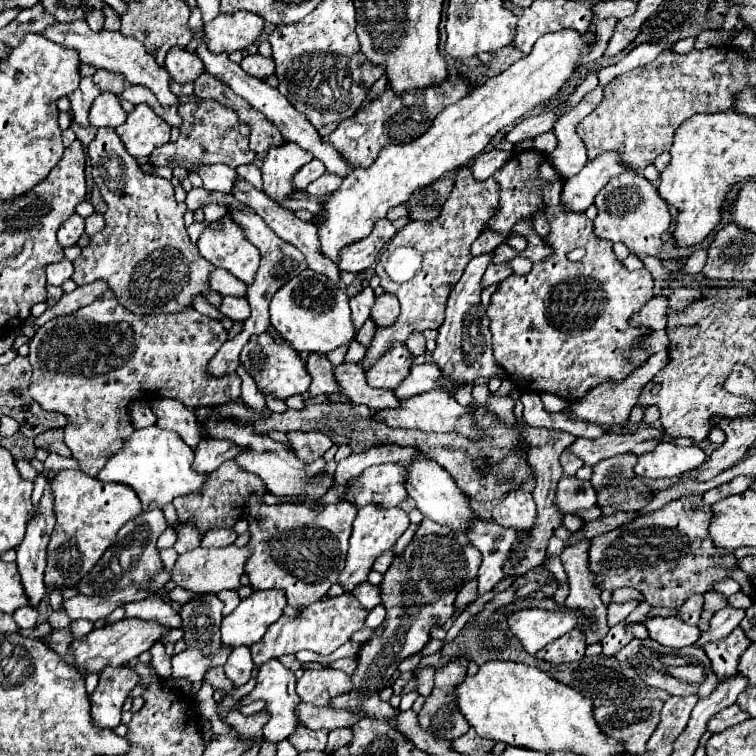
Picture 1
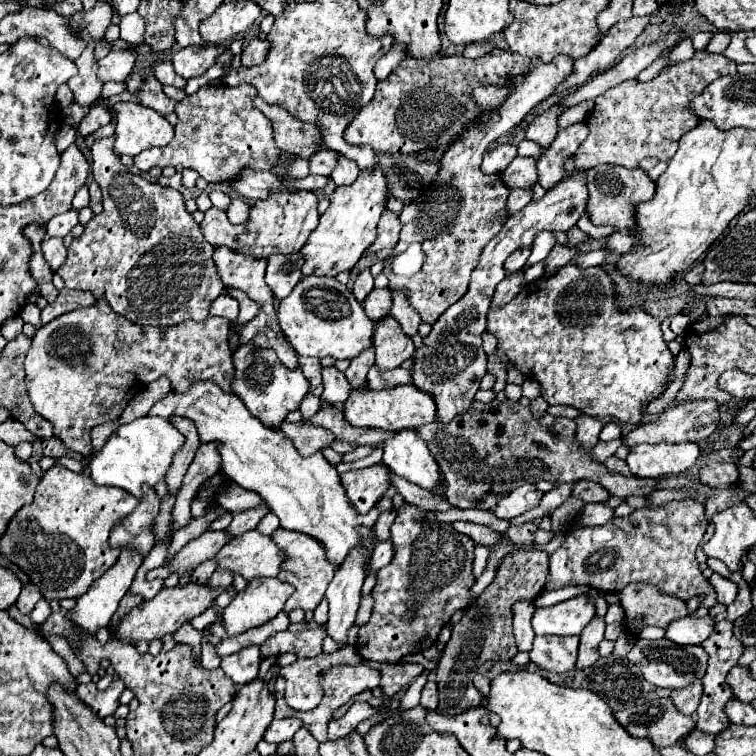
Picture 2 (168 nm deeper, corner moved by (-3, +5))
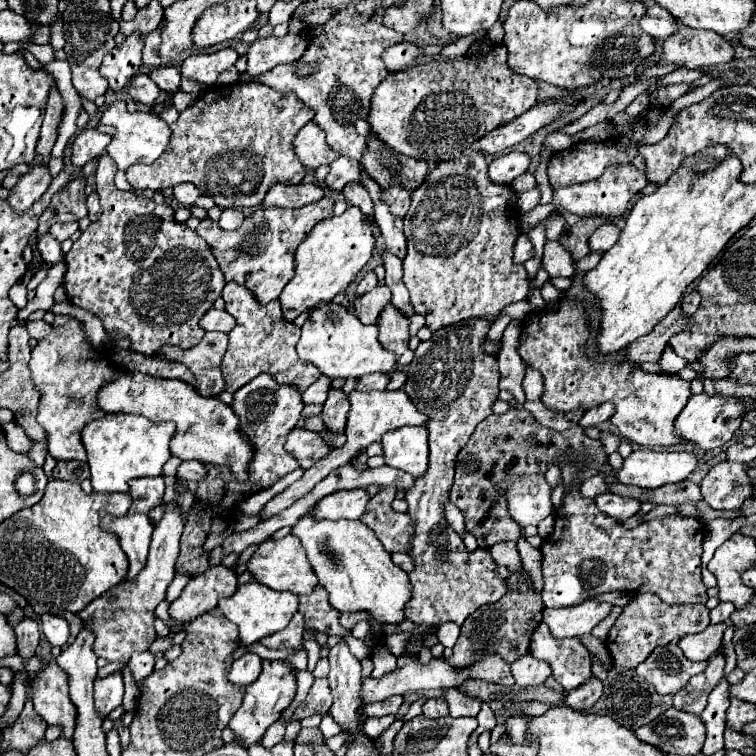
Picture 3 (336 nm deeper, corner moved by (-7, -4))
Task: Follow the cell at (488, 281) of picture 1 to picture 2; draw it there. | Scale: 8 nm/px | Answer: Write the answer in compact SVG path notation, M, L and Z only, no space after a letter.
M524 247L524 249L520 249L520 251L514 251L514 253L504 261L506 273L516 273L516 271L524 269L524 265L526 265L526 261L528 261L528 257L530 257L530 251L532 251L532 247Z

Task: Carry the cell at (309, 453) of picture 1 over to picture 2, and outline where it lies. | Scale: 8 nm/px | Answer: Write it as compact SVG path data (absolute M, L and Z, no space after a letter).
M282 423L280 431L284 435L288 435L288 439L292 439L292 443L296 443L296 449L304 457L328 447L334 441L334 435L328 429L316 427L316 425L310 425L310 423L308 425Z

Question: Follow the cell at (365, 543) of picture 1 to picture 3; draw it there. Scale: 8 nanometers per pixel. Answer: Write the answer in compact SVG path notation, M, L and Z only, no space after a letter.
M340 636L340 642L330 648L330 692L334 696L330 714L332 718L344 728L350 730L350 734L356 730L360 714L356 714L360 700L360 662L350 654L346 638Z

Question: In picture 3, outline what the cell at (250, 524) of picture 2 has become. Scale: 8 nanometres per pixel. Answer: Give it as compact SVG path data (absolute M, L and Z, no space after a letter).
M384 390L384 392L350 392L348 394L348 400L350 400L350 412L348 412L348 424L346 424L346 444L342 448L334 448L328 456L324 456L322 460L318 460L312 468L308 468L304 472L304 476L300 480L296 480L292 486L288 486L284 492L276 494L262 510L260 510L260 522L276 516L278 512L290 508L296 500L300 500L302 496L306 496L320 480L324 480L332 470L348 464L362 448L374 444L374 442L380 442L382 436L390 430L398 430L402 426L428 426L428 416L424 416L422 412L416 410L416 406L412 404L412 400L406 396L404 390Z

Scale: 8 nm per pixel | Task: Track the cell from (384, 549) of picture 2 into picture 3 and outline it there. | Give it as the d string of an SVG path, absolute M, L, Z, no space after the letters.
M396 552L396 554L392 554L392 562L400 568L400 570L404 570L404 572L412 572L412 560L410 560L410 556L404 552Z

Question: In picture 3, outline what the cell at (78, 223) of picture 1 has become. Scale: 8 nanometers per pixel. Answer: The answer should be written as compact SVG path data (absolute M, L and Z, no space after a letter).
M66 222L66 224L54 224L54 226L50 228L50 234L52 234L58 242L64 242L64 240L68 240L76 230L78 230L78 222Z

